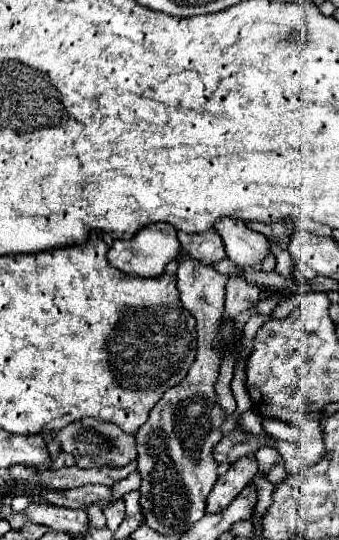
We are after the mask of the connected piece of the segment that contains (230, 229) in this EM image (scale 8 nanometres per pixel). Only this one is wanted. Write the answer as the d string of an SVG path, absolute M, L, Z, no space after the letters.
M223 218L219 226L215 226L217 234L225 242L227 258L239 268L253 268L263 262L269 252L269 242L259 232L253 232L243 222L231 222L231 218Z

